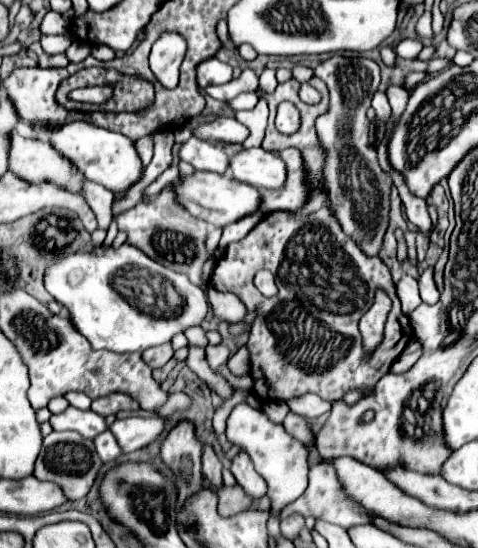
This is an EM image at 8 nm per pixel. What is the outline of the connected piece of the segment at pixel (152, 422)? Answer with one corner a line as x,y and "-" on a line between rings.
130,416
114,420
110,432
114,434
122,452
134,452
150,444
164,430
164,422
158,416

